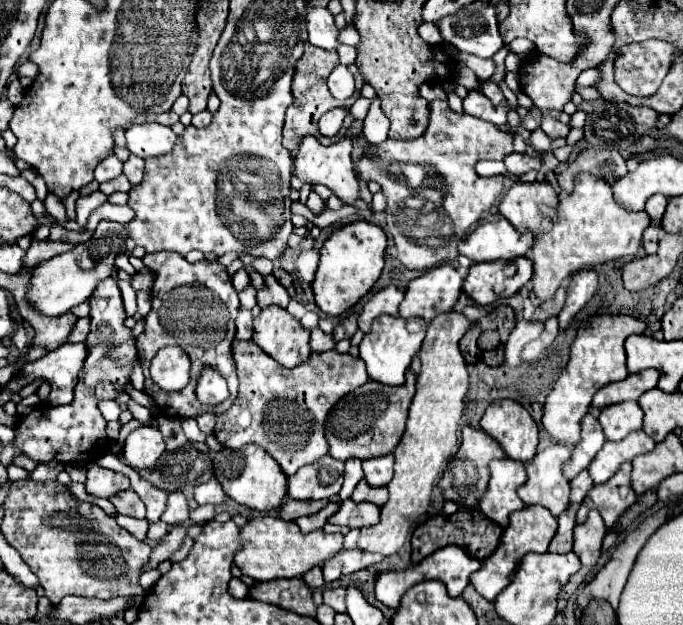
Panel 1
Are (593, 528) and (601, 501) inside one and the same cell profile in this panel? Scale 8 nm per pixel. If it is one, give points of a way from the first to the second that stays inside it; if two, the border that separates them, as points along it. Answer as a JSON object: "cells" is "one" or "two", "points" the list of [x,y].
{"cells":"two","points":[[577,524],[585,523],[586,519],[588,518],[589,512],[591,510],[596,510],[602,516],[603,522],[606,524],[607,530]]}

